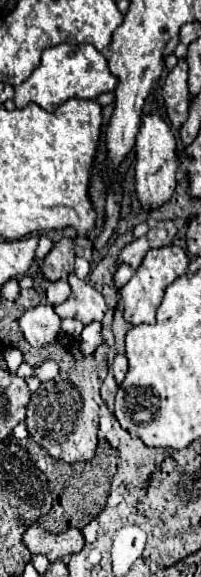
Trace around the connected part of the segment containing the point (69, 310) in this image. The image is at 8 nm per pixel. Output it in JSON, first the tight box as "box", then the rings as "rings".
{"box":[60,274,106,324],"rings":[[[76,274],[68,278],[72,294],[68,296],[66,302],[60,304],[60,318],[76,318],[82,324],[90,322],[100,322],[104,312],[106,312],[106,302],[104,296],[92,288],[86,280],[80,280]]]}

